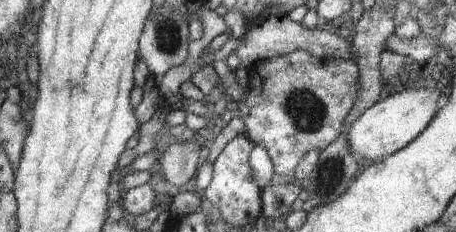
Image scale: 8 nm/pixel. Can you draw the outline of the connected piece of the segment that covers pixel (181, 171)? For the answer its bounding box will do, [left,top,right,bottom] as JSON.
[156,135,205,186]

